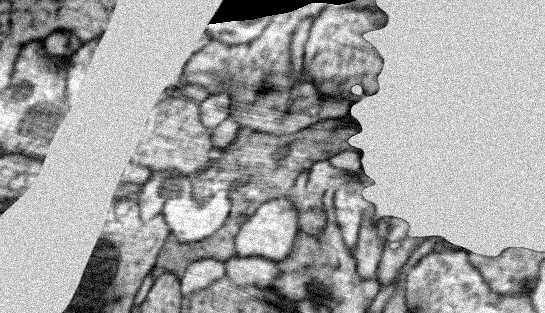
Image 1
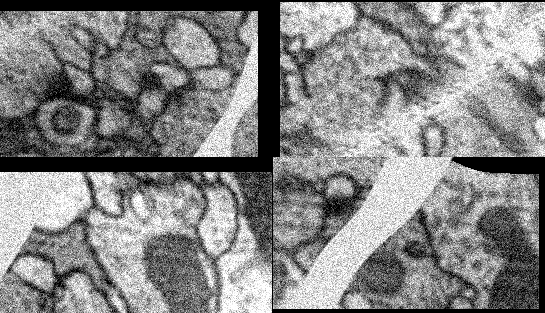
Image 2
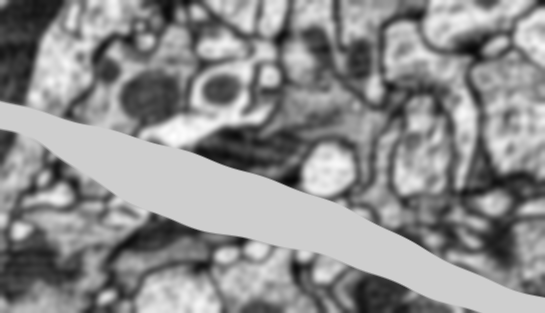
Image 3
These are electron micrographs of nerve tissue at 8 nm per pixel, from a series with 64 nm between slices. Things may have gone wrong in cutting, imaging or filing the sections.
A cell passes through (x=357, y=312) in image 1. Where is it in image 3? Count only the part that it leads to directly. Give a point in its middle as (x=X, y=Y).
(x=393, y=215)

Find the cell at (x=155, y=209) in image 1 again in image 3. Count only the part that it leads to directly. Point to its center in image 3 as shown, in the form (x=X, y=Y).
(x=117, y=219)

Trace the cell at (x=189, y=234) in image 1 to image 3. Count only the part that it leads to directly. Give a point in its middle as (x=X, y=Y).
(x=221, y=92)

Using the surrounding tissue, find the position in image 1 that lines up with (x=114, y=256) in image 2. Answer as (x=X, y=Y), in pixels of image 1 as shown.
(x=138, y=262)

